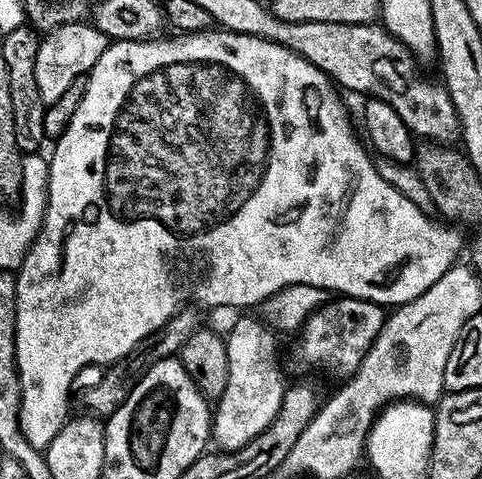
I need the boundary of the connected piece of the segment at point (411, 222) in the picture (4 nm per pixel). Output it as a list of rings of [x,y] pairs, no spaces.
[[[219,26],[211,30],[202,32],[186,32],[183,34],[171,34],[165,40],[161,38],[149,38],[147,40],[117,40],[109,43],[108,49],[98,59],[92,70],[86,76],[86,90],[82,94],[82,102],[78,102],[78,110],[74,110],[74,118],[70,118],[70,126],[60,135],[60,139],[55,141],[52,154],[48,160],[49,166],[49,190],[48,190],[48,208],[45,210],[43,223],[39,225],[35,240],[33,241],[28,252],[18,265],[16,277],[16,369],[20,375],[20,388],[23,392],[23,400],[20,403],[20,423],[23,427],[24,435],[29,442],[39,450],[47,449],[48,443],[54,439],[56,432],[60,429],[62,417],[65,415],[64,407],[70,404],[70,393],[73,391],[72,379],[83,370],[87,364],[110,364],[112,366],[115,360],[120,360],[123,356],[128,356],[151,332],[159,333],[164,325],[180,311],[182,306],[203,306],[208,308],[248,308],[251,304],[256,306],[263,305],[268,300],[284,288],[291,284],[309,284],[323,288],[325,293],[339,294],[340,296],[353,296],[359,300],[369,300],[381,306],[399,306],[418,298],[446,270],[450,270],[457,263],[456,255],[460,252],[460,247],[465,247],[466,240],[460,237],[461,230],[456,226],[445,226],[443,223],[435,224],[431,215],[426,215],[413,202],[410,202],[406,195],[400,193],[389,182],[384,182],[378,170],[375,169],[375,162],[366,147],[365,141],[356,137],[356,132],[352,129],[352,124],[348,121],[348,112],[344,109],[344,104],[340,101],[341,93],[337,91],[328,75],[318,66],[306,62],[298,54],[294,54],[286,46],[274,43],[273,40],[264,40],[260,36],[247,36],[237,32],[227,31]]]

